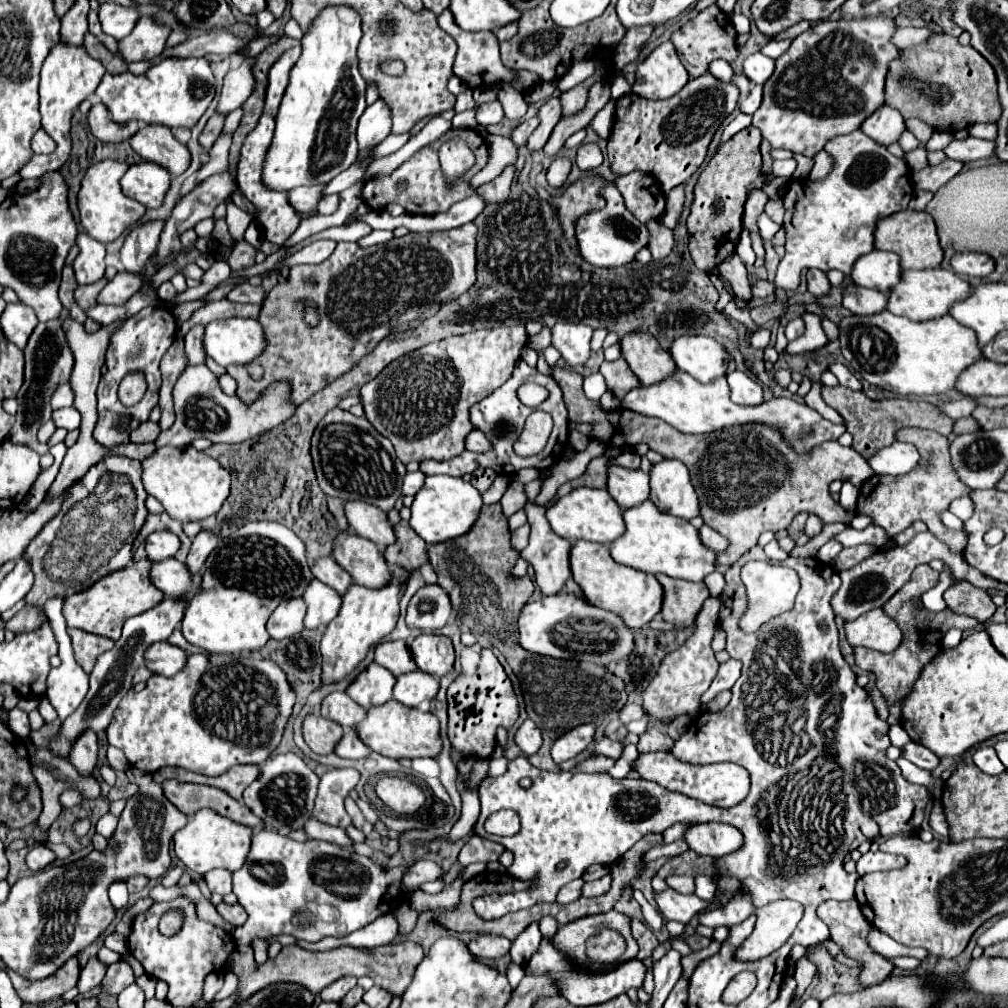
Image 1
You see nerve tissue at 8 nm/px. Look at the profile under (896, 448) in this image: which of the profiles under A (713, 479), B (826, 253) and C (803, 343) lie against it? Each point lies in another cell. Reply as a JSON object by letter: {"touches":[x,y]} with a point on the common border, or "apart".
{"A":{"touches":[870,467]},"B":"apart","C":"apart"}

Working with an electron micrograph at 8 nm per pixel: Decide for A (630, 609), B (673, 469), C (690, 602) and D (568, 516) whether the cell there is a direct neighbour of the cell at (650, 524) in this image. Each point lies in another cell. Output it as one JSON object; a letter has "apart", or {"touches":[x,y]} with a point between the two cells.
{"A":{"touches":[628,566]},"B":{"touches":[666,512]},"C":{"touches":[679,577]},"D":{"touches":[625,528]}}

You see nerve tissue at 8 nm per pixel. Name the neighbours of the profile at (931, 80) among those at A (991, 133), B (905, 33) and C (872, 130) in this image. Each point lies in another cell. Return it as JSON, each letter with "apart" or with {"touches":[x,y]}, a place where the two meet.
{"A":{"touches":[982,123]},"B":{"touches":[918,44]},"C":{"touches":[896,109]}}

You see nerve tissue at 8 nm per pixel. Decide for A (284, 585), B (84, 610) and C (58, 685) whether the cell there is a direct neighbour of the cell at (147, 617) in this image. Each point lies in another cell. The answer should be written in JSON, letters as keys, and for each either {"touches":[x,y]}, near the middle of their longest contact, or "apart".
{"A":{"touches":[183,614]},"B":{"touches":[135,615]},"C":{"touches":[81,701]}}

